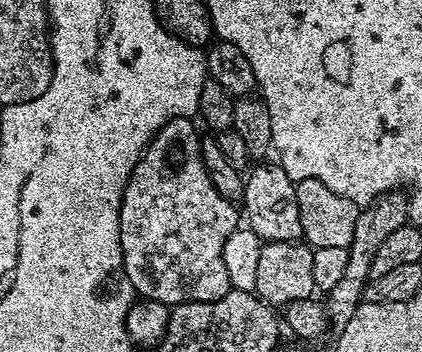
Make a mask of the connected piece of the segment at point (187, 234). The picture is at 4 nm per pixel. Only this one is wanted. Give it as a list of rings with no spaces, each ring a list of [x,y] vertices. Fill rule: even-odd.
[[[179,116],[156,131],[129,176],[120,203],[120,245],[124,255],[122,273],[132,283],[131,291],[136,291],[137,297],[157,300],[169,306],[214,302],[232,291],[226,262],[222,262],[222,250],[226,246],[226,238],[236,232],[242,220],[237,205],[214,190],[214,182],[210,182],[210,174],[206,174],[206,166],[200,157],[201,133],[196,133],[190,121],[188,116]]]

